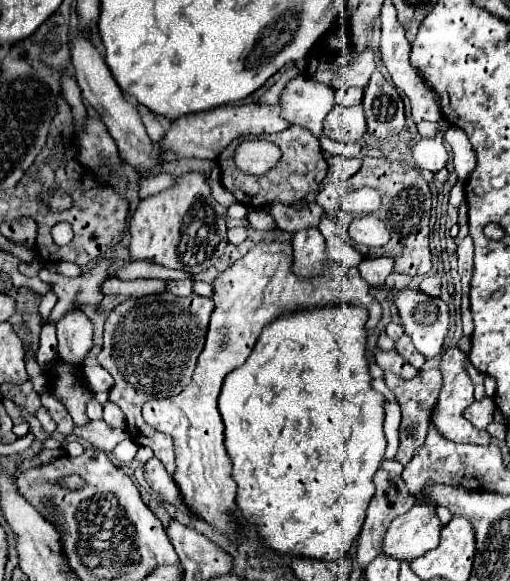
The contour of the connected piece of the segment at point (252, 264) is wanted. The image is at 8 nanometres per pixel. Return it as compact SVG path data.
M261 241L253 245L243 259L219 275L213 283L215 311L211 315L205 349L199 355L197 367L193 371L193 381L179 395L169 399L151 399L143 405L143 419L157 431L169 433L173 437L177 463L173 481L181 489L181 501L187 505L191 515L209 523L219 533L229 535L231 541L243 537L243 523L237 517L237 487L231 479L231 463L223 443L223 421L217 409L217 397L227 373L247 361L261 335L261 329L281 315L313 307L355 305L369 311L367 329L375 329L381 321L381 305L375 297L371 297L369 285L357 269L329 261L327 275L323 279L319 277L305 281L293 275L291 263L291 241Z

